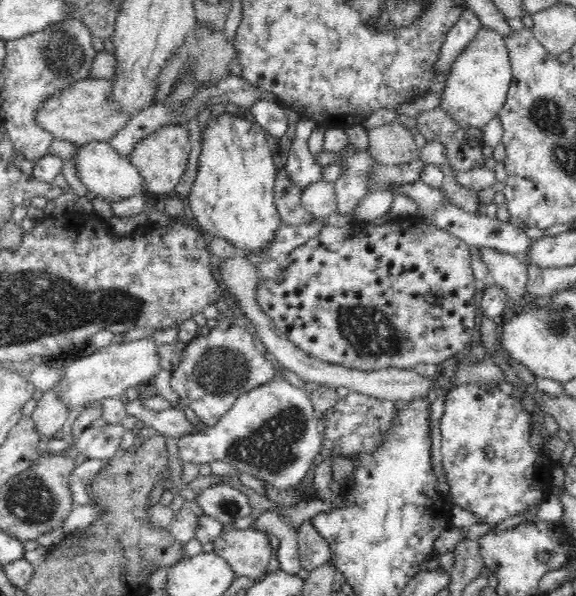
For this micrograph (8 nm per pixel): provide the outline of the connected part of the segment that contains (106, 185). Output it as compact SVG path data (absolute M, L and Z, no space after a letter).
M91 142L81 145L76 156L73 157L77 163L77 175L88 192L100 195L108 202L116 202L134 195L147 194L145 180L140 172L132 165L128 157L124 157L114 150L114 147L106 142Z

